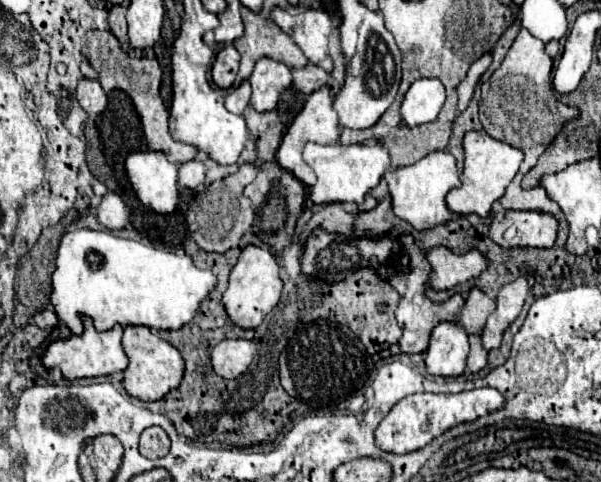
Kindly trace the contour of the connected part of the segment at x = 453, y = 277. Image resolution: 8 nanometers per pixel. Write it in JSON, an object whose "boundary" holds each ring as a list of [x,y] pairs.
{"boundary":[[[439,246],[427,252],[431,264],[431,286],[435,290],[447,290],[455,284],[477,278],[487,268],[487,258],[479,250],[469,250],[467,254],[453,254],[449,248]]]}

